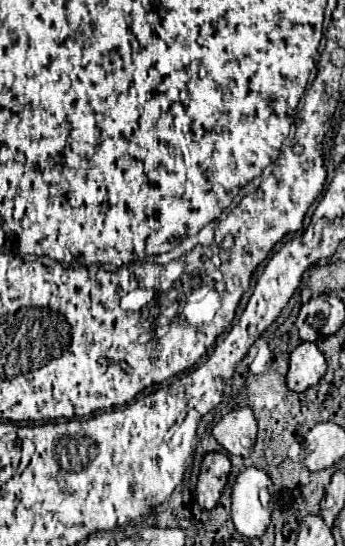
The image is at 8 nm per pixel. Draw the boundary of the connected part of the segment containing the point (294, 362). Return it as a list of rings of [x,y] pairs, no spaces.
[[[300,343],[290,355],[286,383],[292,391],[306,391],[326,373],[326,359],[316,343]]]

